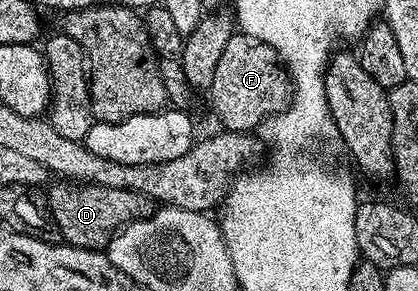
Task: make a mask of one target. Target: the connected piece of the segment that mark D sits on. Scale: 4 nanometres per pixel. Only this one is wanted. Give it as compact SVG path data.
M95 183L66 186L70 187L52 188L51 191L48 191L48 198L50 201L50 212L56 221L58 231L62 235L62 243L71 247L83 247L89 251L105 248L114 232L120 230L121 227L127 227L130 223L146 219L154 214L156 210L154 200L149 199L144 193L132 193L132 189L108 189Z

